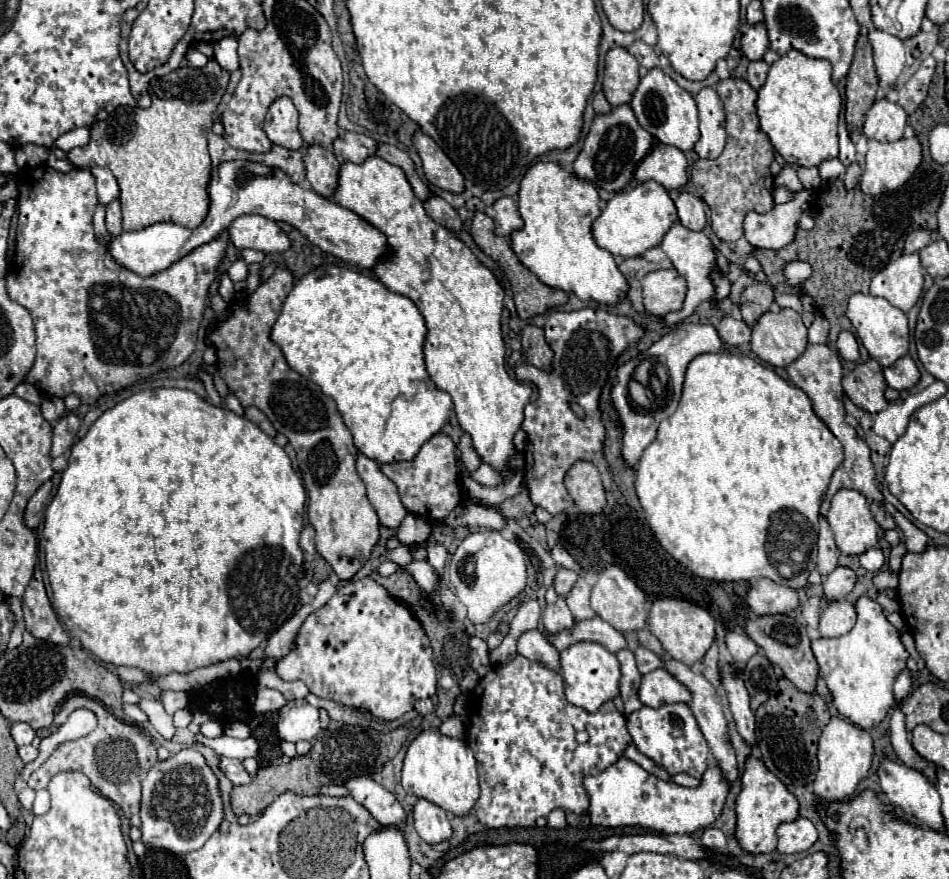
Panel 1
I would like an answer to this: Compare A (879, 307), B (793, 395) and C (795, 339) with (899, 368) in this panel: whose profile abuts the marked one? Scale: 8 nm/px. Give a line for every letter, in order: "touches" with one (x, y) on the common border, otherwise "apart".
A: touches (896, 361)
B: apart
C: apart

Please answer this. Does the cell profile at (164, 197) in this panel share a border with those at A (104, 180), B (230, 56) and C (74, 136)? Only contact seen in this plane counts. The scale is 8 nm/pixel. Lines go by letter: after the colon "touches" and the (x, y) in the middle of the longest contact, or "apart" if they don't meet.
A: touches (112, 174)
B: touches (220, 65)
C: touches (84, 145)

